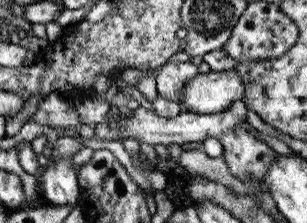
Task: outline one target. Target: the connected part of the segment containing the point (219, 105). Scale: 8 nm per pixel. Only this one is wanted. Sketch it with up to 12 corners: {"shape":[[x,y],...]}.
{"shape":[[236,69],[198,73],[183,112],[224,112],[245,95]]}

